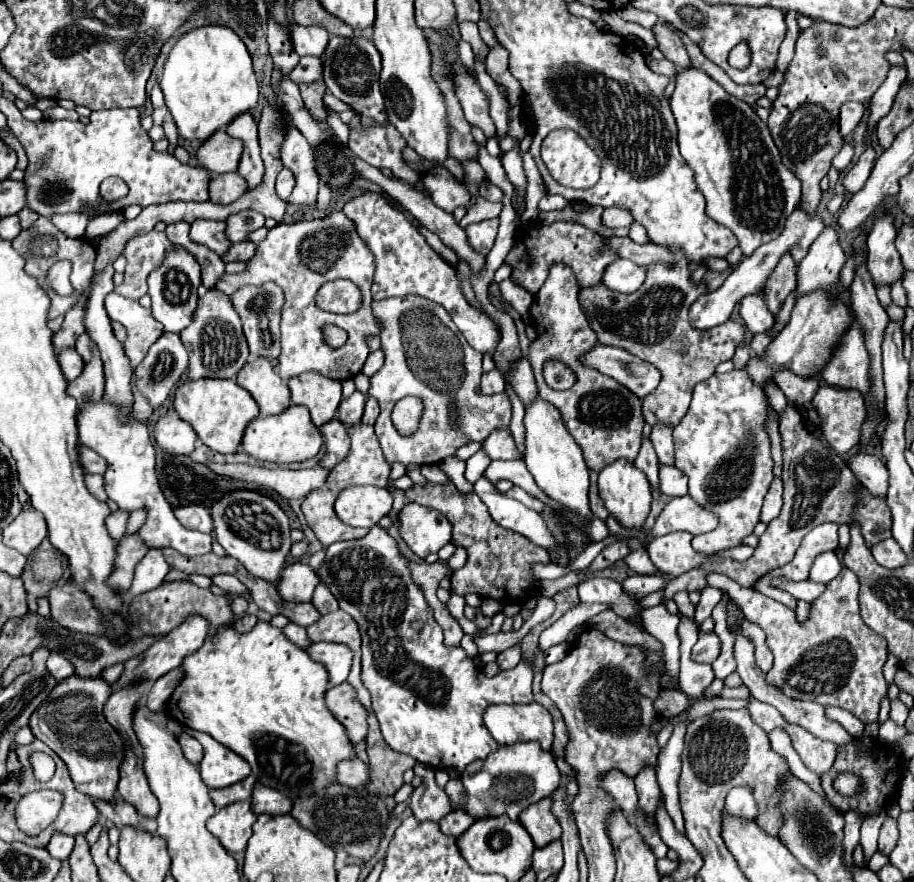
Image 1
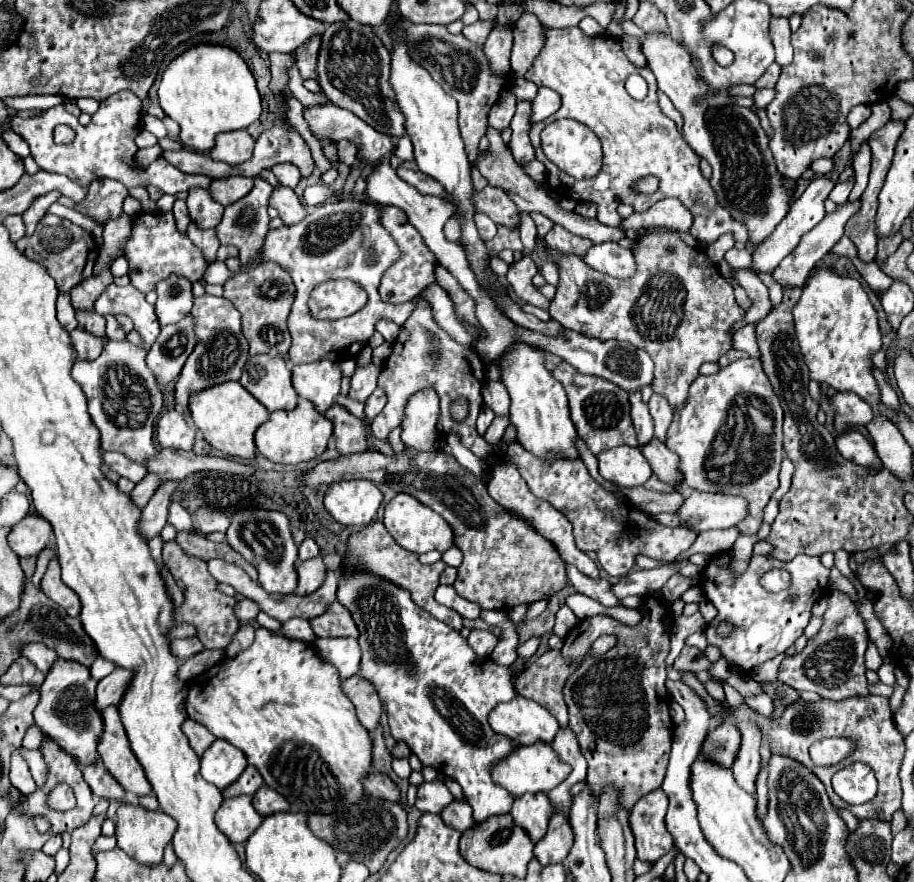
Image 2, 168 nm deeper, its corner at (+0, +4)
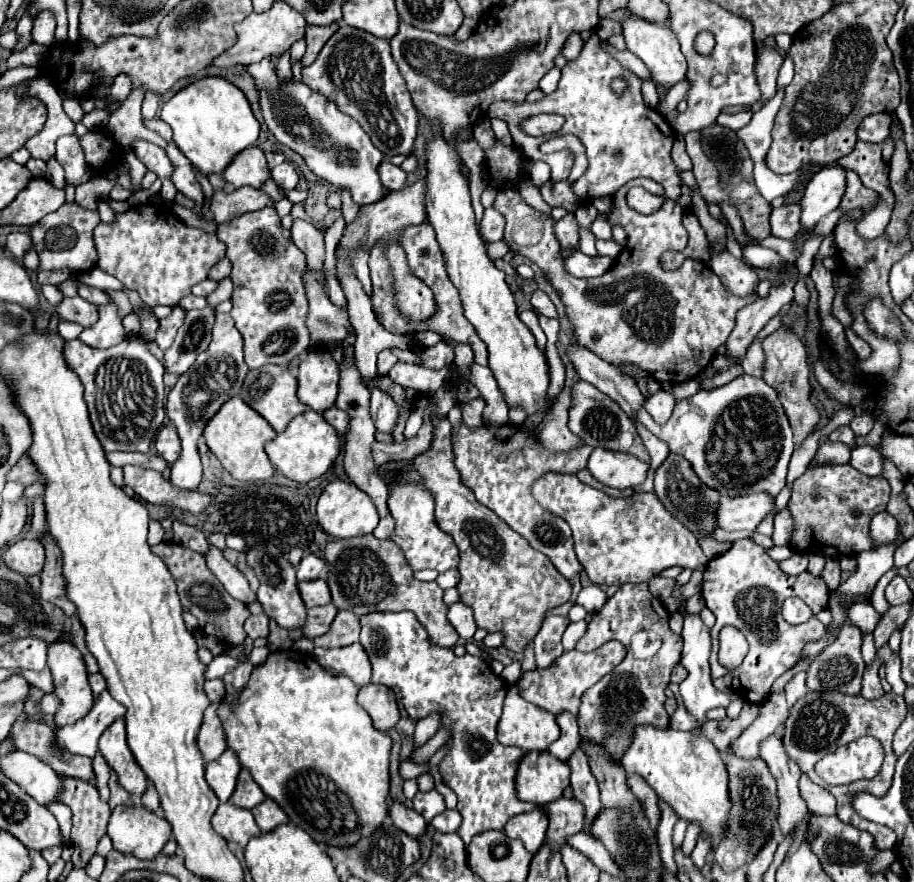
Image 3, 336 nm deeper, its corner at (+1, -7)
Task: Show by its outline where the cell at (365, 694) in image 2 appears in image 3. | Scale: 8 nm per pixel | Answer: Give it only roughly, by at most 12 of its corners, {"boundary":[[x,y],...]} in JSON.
{"boundary":[[381,684],[359,690],[373,726],[389,732],[399,722],[395,692]]}

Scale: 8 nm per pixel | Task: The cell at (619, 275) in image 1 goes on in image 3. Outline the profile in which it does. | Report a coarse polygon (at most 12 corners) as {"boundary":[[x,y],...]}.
{"boundary":[[583,252],[565,258],[575,278],[595,278],[613,266],[613,258],[589,258]]}

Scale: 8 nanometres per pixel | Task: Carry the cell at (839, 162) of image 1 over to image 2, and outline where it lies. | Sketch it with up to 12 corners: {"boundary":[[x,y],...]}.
{"boundary":[[832,159],[814,161],[810,167],[818,177],[834,171]]}

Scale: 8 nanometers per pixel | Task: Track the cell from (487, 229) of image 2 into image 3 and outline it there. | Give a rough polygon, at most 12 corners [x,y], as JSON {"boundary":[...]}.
{"boundary":[[493,206],[485,208],[481,234],[489,242],[503,238],[505,218]]}

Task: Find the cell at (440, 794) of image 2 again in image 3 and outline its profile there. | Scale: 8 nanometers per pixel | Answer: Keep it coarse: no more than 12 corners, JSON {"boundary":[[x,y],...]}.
{"boundary":[[433,788],[417,792],[413,808],[431,822],[445,800]]}

